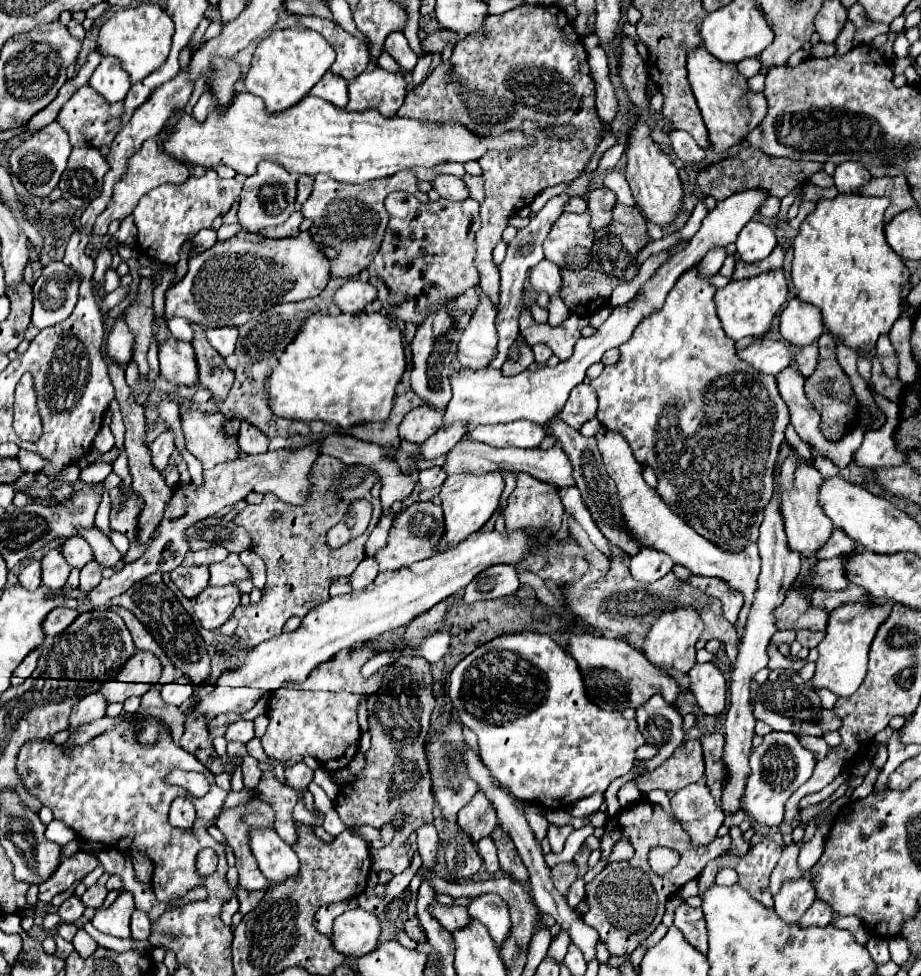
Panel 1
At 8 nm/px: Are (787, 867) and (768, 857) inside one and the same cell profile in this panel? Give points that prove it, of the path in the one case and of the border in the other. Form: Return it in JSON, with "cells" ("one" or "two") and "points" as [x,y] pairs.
{"cells":"two","points":[[773,896],[769,888],[769,878],[771,877],[774,867],[778,864],[778,861],[780,860],[783,847]]}

